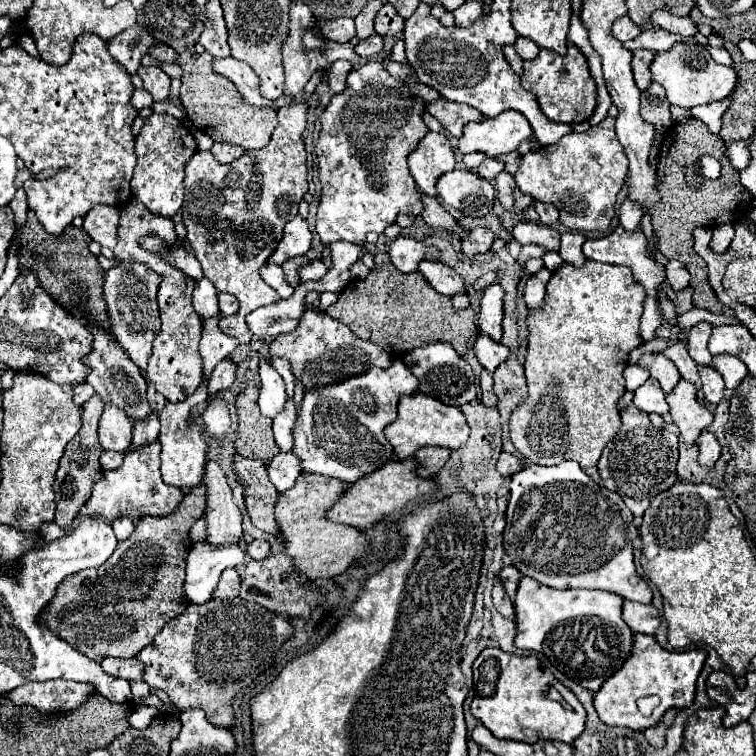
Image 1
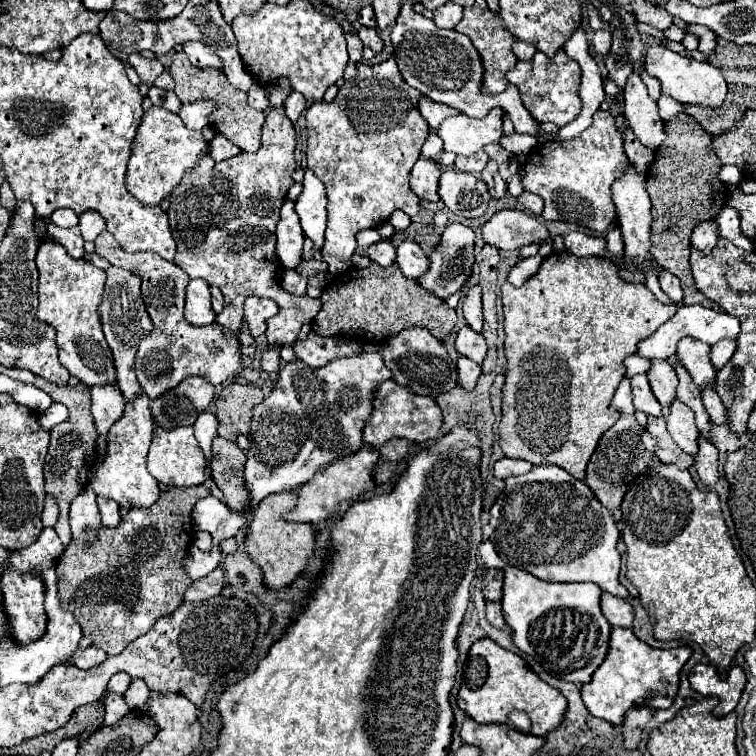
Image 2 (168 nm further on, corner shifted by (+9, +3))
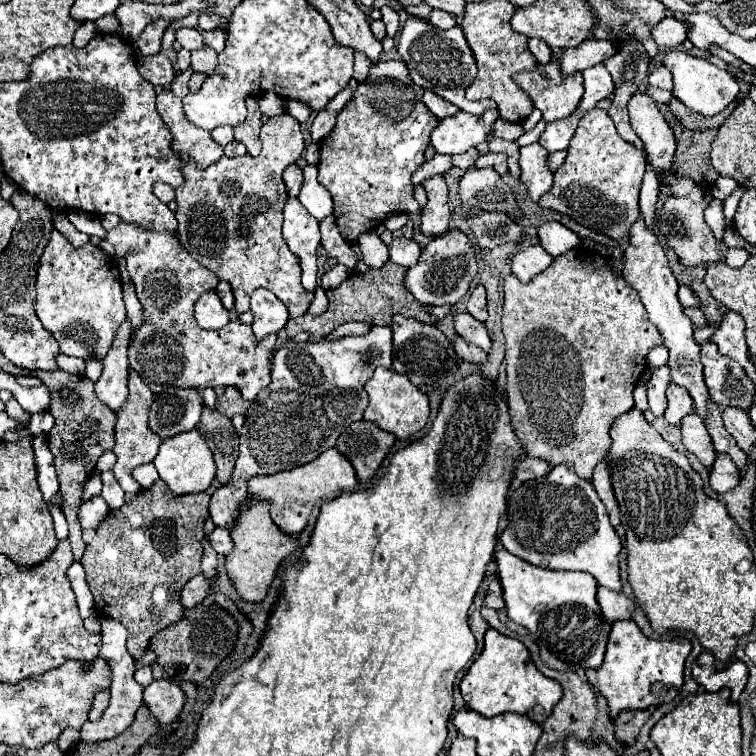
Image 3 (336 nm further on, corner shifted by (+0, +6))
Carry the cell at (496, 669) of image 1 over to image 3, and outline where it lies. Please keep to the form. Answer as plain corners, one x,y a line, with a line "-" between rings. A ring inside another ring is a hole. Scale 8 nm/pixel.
489,628
485,632
485,648
481,656
473,662
473,666
467,670
467,674
463,676
459,688
469,708
479,712
481,716
517,712
517,714
529,716
539,724
549,716
549,710
553,708
553,704
557,704
557,700
563,696
559,682
543,676
537,670
537,666
529,656
529,650
519,640
505,636
495,628
-
537,704
545,710
543,714
533,712

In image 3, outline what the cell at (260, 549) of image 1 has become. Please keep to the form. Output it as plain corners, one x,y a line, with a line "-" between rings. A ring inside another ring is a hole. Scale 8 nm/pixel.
215,528
211,534
205,536
211,544
211,548
217,552
217,554
225,554
229,548
233,548
233,542
229,540
229,530
227,528

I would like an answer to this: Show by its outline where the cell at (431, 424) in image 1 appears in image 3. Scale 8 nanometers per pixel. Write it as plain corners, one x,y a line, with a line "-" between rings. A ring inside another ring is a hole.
377,366
371,380
365,384
365,392
369,394
369,406
365,408
365,420
377,424
381,430
391,432
397,438
407,438
419,432
429,418
429,398
409,382
407,376
397,374
391,368

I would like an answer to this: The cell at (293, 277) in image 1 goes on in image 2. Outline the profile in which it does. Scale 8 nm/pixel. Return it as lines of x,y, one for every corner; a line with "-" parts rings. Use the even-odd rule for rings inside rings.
312,259
312,261
302,261
294,271
296,271
298,275
302,275
302,277
312,277
318,273
327,273
328,265
324,261

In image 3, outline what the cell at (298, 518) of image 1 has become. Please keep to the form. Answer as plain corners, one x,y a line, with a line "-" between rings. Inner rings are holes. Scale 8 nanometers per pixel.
265,500
261,504
241,510
237,522
231,528
231,540
235,548
225,556
227,576
245,602
261,602
267,594
267,588
275,576
277,566
297,550
299,542
295,536
285,536
273,524
269,516
269,504
265,504

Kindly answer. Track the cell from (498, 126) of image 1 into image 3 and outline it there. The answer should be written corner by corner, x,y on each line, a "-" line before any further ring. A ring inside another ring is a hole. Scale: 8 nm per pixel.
485,110
481,116
457,112
455,116
443,118
431,132
431,146
437,154
461,154
469,148
485,142
491,134
491,126
499,116
497,110

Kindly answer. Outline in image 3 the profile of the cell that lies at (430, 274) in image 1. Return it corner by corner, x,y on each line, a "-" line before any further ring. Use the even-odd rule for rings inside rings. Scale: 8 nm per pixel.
405,236
393,238
393,242
387,246
389,248
389,260
395,264
401,264
405,268
417,264
421,248
415,240
407,240

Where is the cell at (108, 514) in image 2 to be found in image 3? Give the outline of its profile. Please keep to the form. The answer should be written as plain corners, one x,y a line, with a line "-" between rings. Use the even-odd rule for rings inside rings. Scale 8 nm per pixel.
113,470
103,472
103,474
101,474
101,480
103,480
103,492
101,492
101,496
105,498
105,502
109,504
109,508
115,510
115,508
119,508
121,504
125,504
125,498
123,498
125,492
119,488

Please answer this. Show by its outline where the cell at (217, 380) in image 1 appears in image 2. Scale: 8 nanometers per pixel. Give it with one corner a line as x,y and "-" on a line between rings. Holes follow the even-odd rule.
188,377
172,391
166,391
152,401
152,417
156,425
174,429
178,425
192,425
196,417
212,403
214,385
202,377

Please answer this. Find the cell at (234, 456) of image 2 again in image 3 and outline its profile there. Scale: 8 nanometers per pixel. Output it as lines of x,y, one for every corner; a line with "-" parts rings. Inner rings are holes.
203,404
199,434
205,438
207,446
213,452
217,464
217,480
221,484
227,484
237,460
237,430
233,428
231,418

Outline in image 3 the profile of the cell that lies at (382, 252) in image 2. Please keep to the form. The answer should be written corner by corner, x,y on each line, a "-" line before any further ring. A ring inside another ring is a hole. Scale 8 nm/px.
375,230
363,232
363,234
357,238
357,246
359,246
359,252
361,252
363,262
365,262
369,268
381,268
381,266
389,260
389,250
387,250
387,246
381,242
381,238
377,236

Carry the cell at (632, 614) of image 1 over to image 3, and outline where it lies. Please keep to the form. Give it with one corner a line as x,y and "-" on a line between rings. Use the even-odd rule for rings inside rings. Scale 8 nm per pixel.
597,588
597,604
603,612
603,616
609,622
615,620
629,620
633,610
635,610
635,602
631,598
627,598
623,592
613,592
609,588

